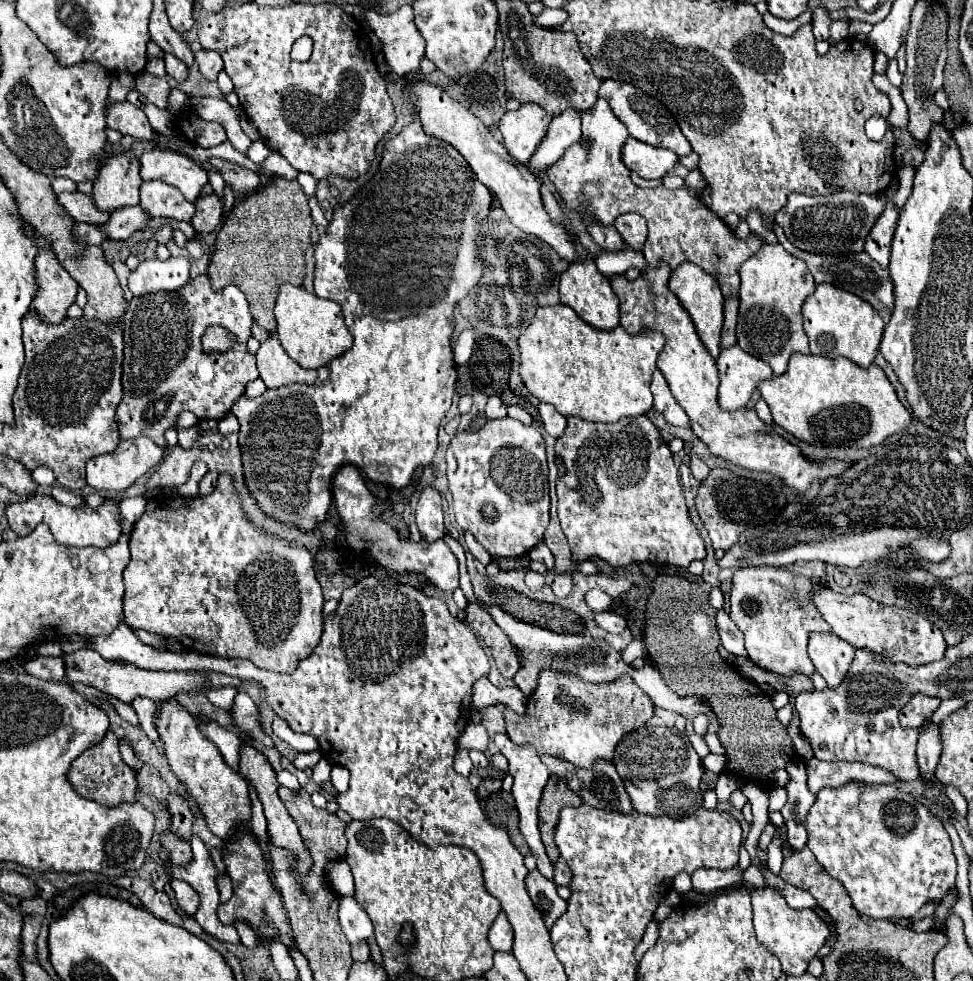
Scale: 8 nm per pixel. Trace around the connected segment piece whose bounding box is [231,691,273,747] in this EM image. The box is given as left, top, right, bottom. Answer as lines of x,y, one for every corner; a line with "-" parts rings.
239,691
237,697
233,699
231,721
233,721
233,725
235,725
241,733
249,735
253,741
263,743
265,747
273,747
271,737
267,737
267,735
263,733
261,725
259,725
259,711
257,711
253,699
251,699
247,693
243,693
243,691

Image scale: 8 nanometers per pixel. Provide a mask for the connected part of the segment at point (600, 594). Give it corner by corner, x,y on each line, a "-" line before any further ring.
591,589
587,595
587,605
591,605
593,611
609,611
609,609
615,609
615,601
613,597
609,597
603,589

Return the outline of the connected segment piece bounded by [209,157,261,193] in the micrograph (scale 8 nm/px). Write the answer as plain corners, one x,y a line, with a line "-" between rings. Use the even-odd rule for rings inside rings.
211,157
209,163
213,165
213,169
217,169
223,175
225,183
235,193
251,193
261,185
261,179
257,173
253,173
253,171
249,171
237,163
229,163
229,161
217,159
217,157

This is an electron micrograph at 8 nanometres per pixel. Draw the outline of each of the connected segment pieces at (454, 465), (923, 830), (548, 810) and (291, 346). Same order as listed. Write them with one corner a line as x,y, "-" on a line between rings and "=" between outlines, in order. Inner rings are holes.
503,417
487,421
477,433
461,431
453,437
447,449
447,465
447,479
453,495
453,511
457,525
463,531
471,531
477,543
481,543
493,557
517,559
543,539
543,533
549,523
549,483
545,443
535,427
525,427
511,417
-
485,503
493,503
501,511
501,517
495,523
487,523
483,519
481,507
=
847,783
843,787
827,787
827,789
821,789
817,793
817,801
815,805
809,809
809,815
805,819
805,827
807,827
807,847
815,853
815,859
823,865
823,869
839,879
843,883
843,887
847,889
851,901
853,901
853,907
867,915
867,917
873,917
873,919
903,919
903,917
913,917
927,901
931,899
943,899
949,889
955,885
955,875
957,875
957,861
955,861
955,855
953,855
953,847
951,847
951,839
947,835
947,831
943,829
943,823
925,807
921,805
913,795
905,793
905,791
899,791
895,785
867,785
867,783
=
557,775
549,777
545,791
543,791
543,799
539,803
539,829
541,829
541,839
545,843
551,863
557,863
557,857
559,857
559,849
553,841
553,829
557,827
559,811
567,805
577,807
581,803
583,803
581,797
577,793
573,793
561,777
557,777
=
289,283
281,285
275,305
275,319
277,319
277,337
281,345
287,349
287,355
293,361
297,361
303,369
323,367
335,357
343,355
353,345
353,337
345,327
339,303
307,293
303,287
295,287

